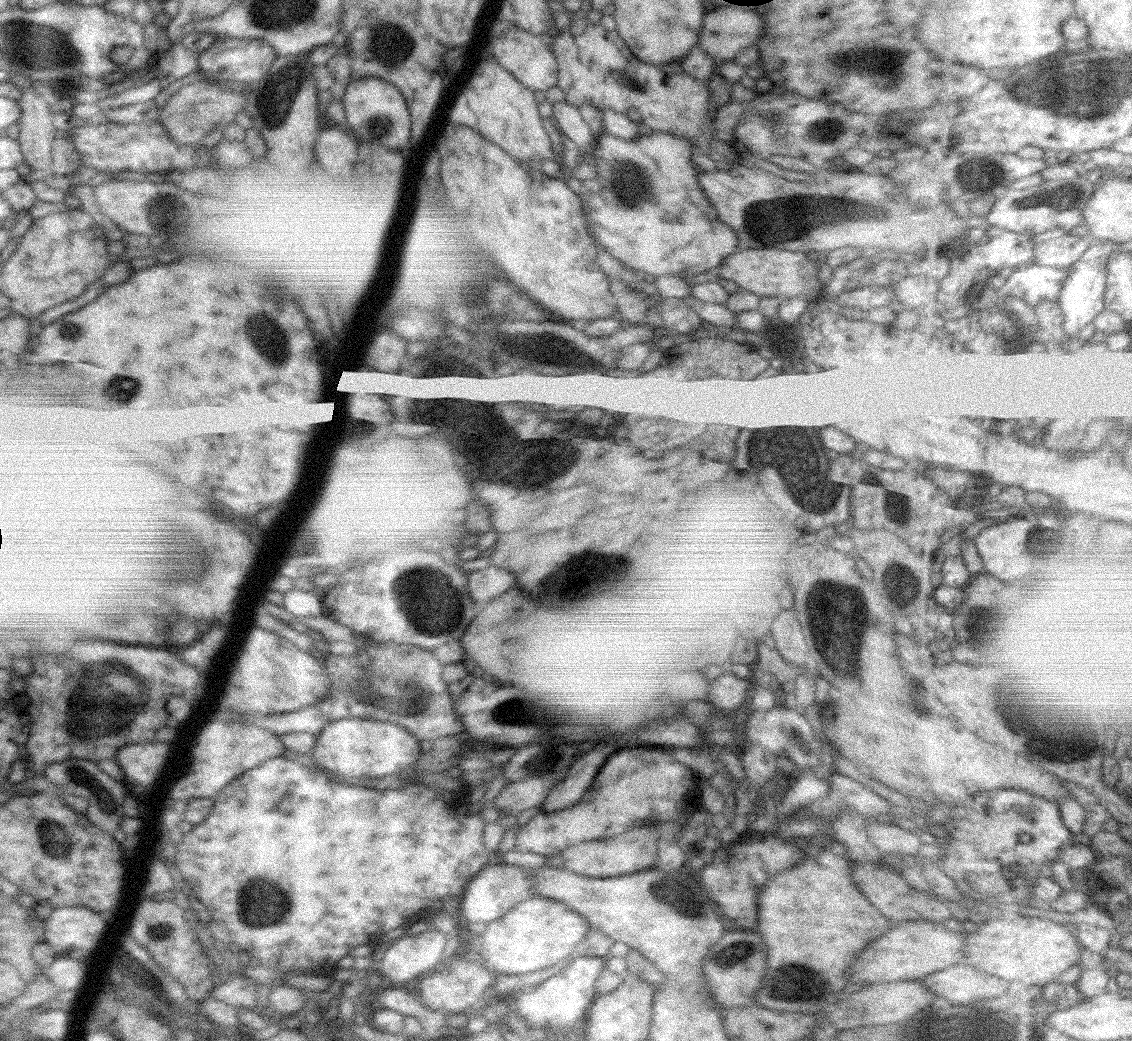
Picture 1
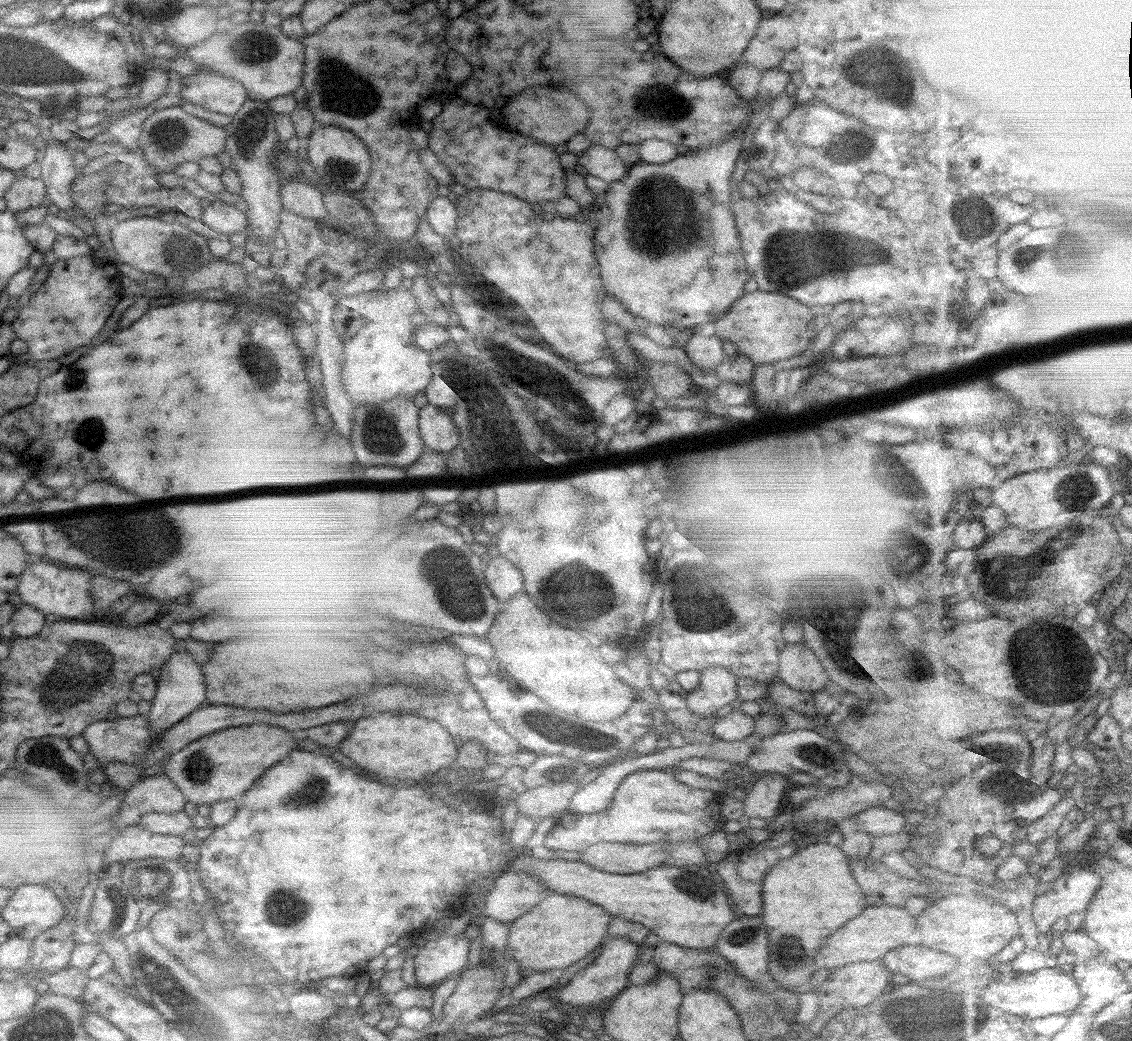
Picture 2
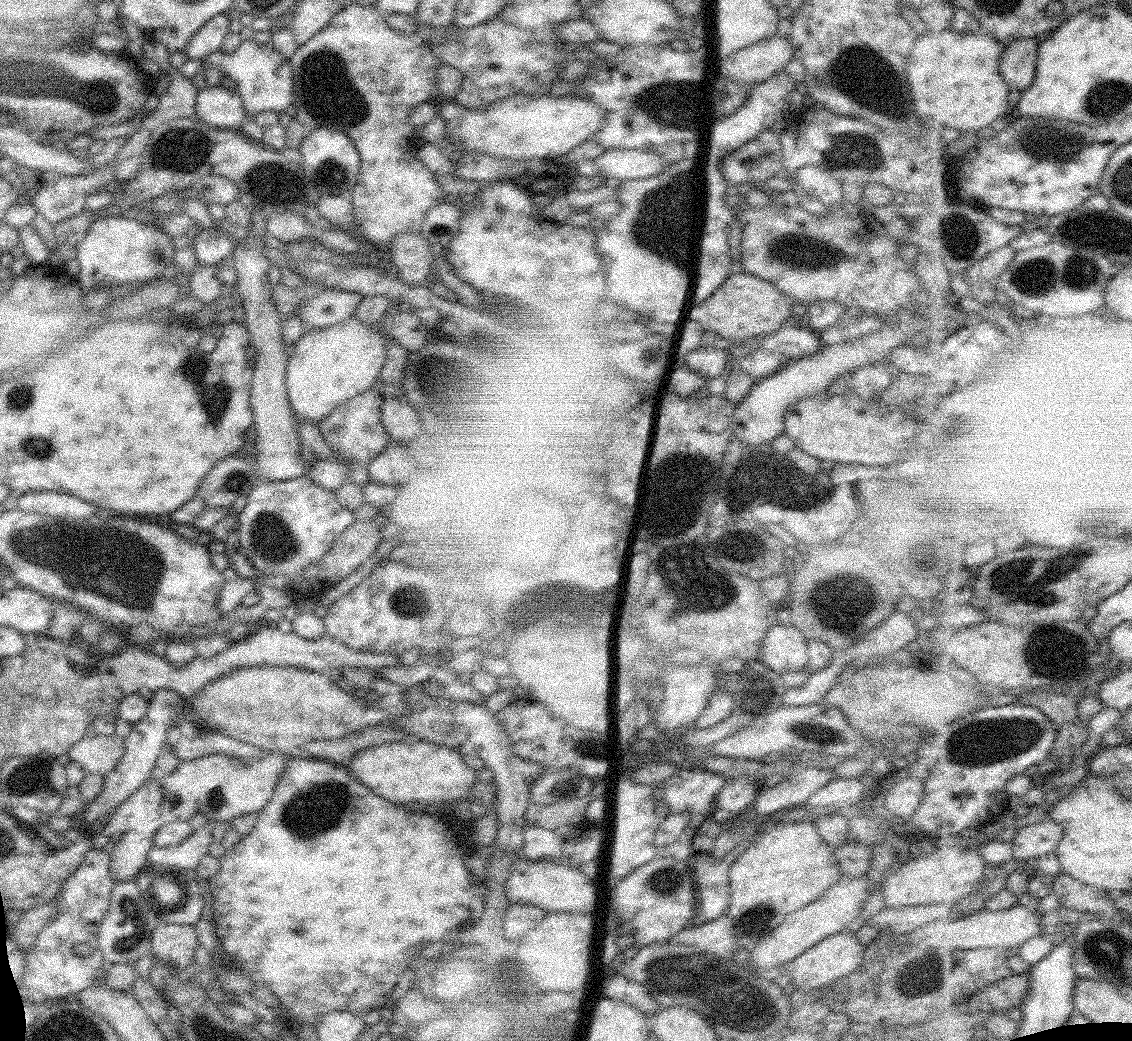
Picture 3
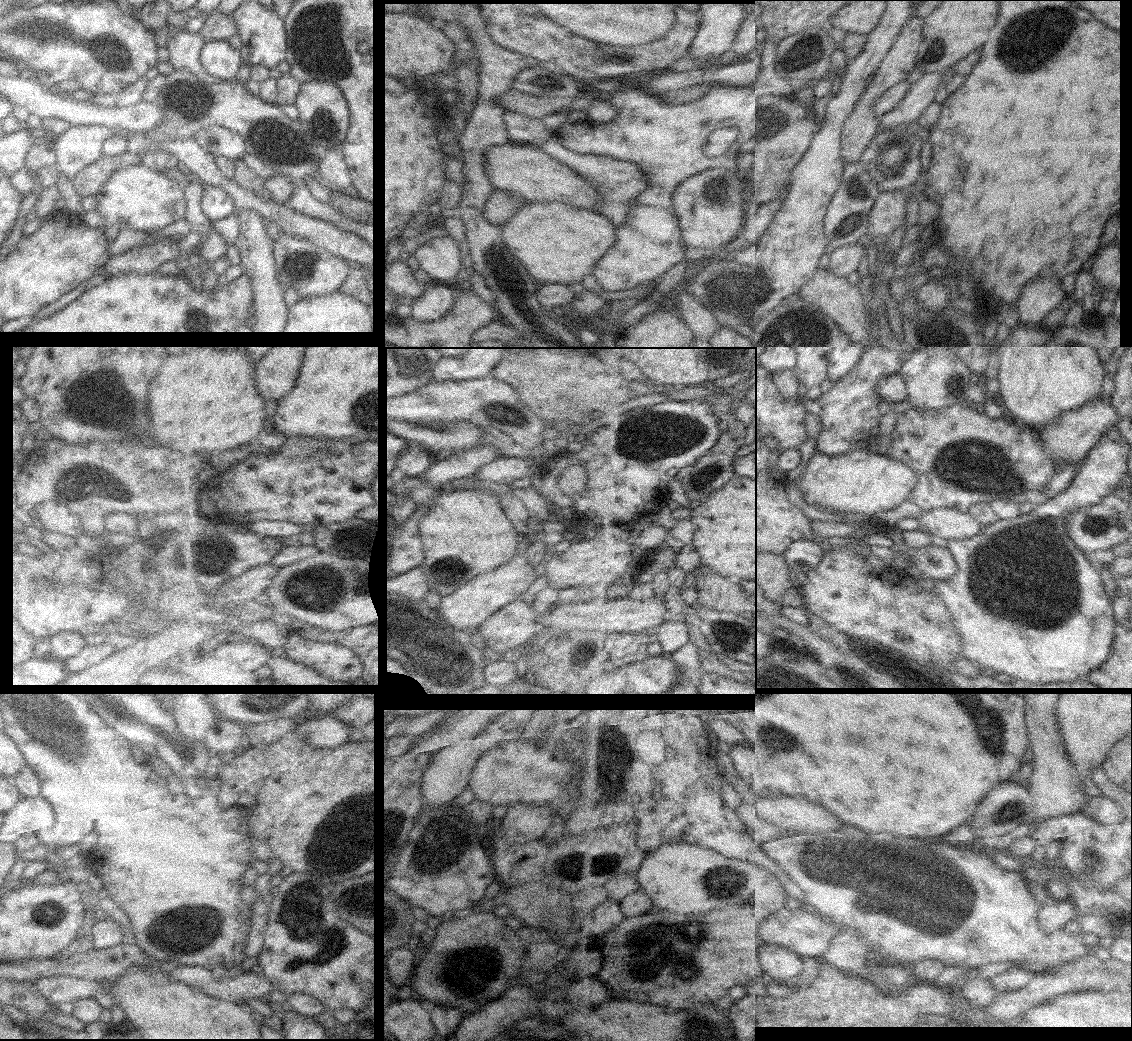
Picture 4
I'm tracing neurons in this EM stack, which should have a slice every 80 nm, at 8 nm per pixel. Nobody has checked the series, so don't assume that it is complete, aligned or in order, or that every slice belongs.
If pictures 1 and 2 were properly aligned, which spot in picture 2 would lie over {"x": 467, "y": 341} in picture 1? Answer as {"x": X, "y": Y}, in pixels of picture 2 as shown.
{"x": 482, "y": 358}

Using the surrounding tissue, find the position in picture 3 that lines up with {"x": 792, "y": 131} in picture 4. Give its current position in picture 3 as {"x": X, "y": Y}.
{"x": 19, "y": 859}

